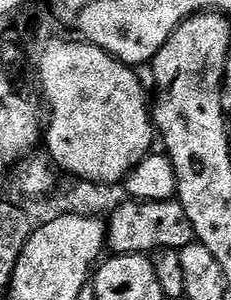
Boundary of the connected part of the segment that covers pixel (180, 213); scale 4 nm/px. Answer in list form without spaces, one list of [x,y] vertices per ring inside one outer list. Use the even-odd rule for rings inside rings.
[[[128,198],[107,219],[107,243],[113,255],[136,255],[150,253],[160,247],[183,248],[194,242],[191,221],[183,205],[172,198],[143,200]]]

